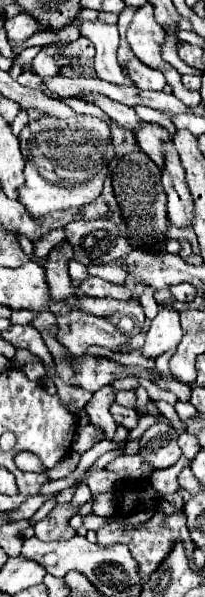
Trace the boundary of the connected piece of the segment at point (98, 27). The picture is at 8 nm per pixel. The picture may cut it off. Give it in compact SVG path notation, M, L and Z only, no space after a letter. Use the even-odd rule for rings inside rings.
M85 21L81 23L81 35L89 37L95 45L95 71L97 77L109 81L113 85L135 87L135 83L123 73L117 63L117 47L119 47L119 31L117 25L105 25L101 21Z

